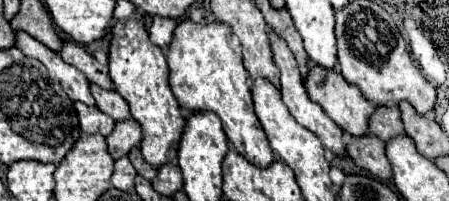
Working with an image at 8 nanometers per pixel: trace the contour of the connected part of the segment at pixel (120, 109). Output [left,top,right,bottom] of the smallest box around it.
[90,84,130,122]

